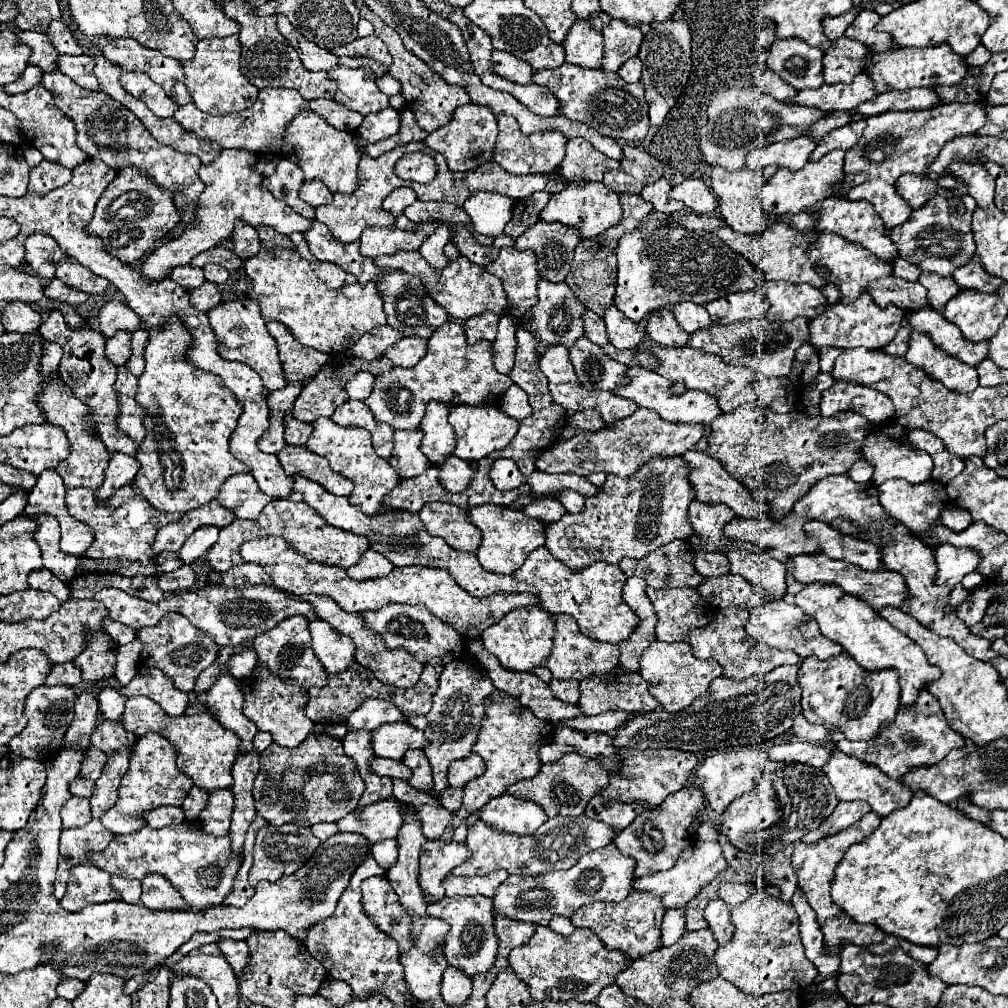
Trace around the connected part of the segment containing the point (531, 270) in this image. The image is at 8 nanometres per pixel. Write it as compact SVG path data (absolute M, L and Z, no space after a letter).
M501 248L487 270L503 280L511 316L521 318L521 314L537 304L537 282L541 276L537 270L537 256L531 250Z

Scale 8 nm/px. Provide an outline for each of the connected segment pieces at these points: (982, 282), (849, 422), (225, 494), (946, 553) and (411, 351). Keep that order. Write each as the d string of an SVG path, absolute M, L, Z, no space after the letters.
M975 256L965 266L957 268L953 272L953 278L959 284L959 288L973 288L973 290L981 290L981 292L993 292L1003 284L1001 278L987 274L985 268L981 266L979 258L975 258Z
M745 404L739 406L737 410L729 414L719 414L711 422L711 432L707 436L707 454L713 456L723 464L723 468L739 480L759 504L767 504L767 516L773 522L779 522L787 514L793 512L793 506L799 498L803 498L809 488L819 482L821 478L827 478L831 474L845 474L859 458L859 448L861 442L869 436L873 426L861 418L861 414L835 414L831 418L817 416L809 418L803 412L791 410L789 414L777 414L769 408L759 408L755 404Z
M237 474L233 478L229 478L225 482L225 486L221 486L217 500L233 510L233 514L237 518L257 518L261 514L261 510L267 506L267 502L271 502L273 498L269 498L267 494L263 494L255 482L255 478L251 474Z
M939 546L935 550L937 560L937 586L957 586L961 578L977 568L977 552L961 550L955 546Z
M409 336L409 338L401 338L397 344L389 346L385 350L385 356L395 366L411 368L425 356L425 352L427 352L427 340L419 338L419 336Z

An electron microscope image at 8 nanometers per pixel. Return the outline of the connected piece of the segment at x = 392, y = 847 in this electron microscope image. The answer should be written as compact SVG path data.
M391 838L391 840L381 840L377 844L373 844L373 858L377 860L379 866L383 866L385 870L389 866L393 866L393 862L397 860L397 840Z

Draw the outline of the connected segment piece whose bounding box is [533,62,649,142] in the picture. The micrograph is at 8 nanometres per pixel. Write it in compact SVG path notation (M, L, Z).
M563 64L551 70L537 70L533 72L533 82L547 86L561 106L561 114L571 120L589 122L597 132L615 140L629 140L637 142L647 136L649 130L649 116L647 116L647 102L643 98L643 84L625 82L615 72L605 70L585 70L581 66Z

